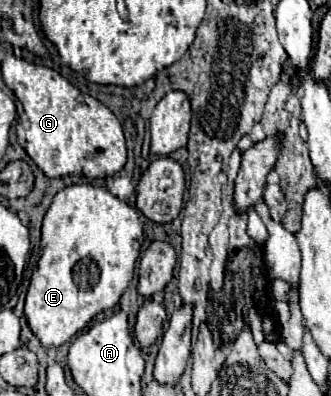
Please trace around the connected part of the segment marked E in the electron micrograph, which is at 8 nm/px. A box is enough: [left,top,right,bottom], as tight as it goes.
[24,184,144,348]

